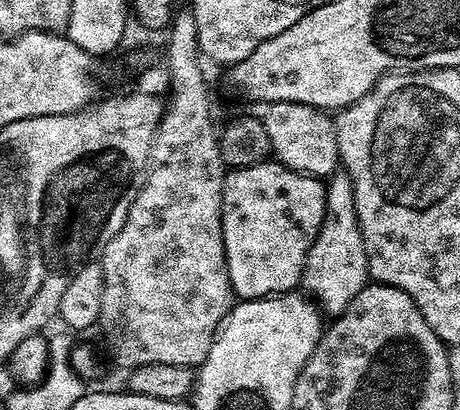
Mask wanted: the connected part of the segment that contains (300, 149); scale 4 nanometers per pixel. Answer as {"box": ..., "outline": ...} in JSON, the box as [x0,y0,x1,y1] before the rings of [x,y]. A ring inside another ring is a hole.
{"box":[263,102,340,178],"outline":[[[274,102],[263,109],[266,134],[270,134],[272,156],[290,170],[307,176],[327,178],[337,171],[340,151],[335,119],[325,109],[306,106],[302,102]]]}

